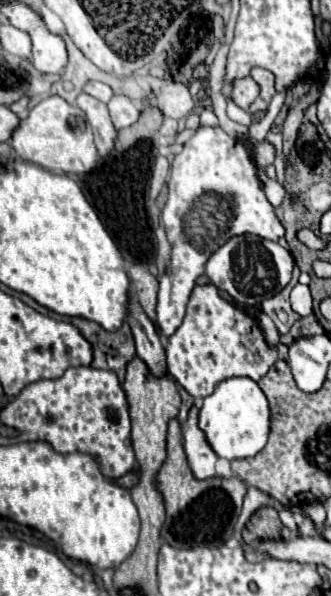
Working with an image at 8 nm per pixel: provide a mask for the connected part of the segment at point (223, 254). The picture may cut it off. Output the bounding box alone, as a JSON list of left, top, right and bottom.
[206,234,294,306]

